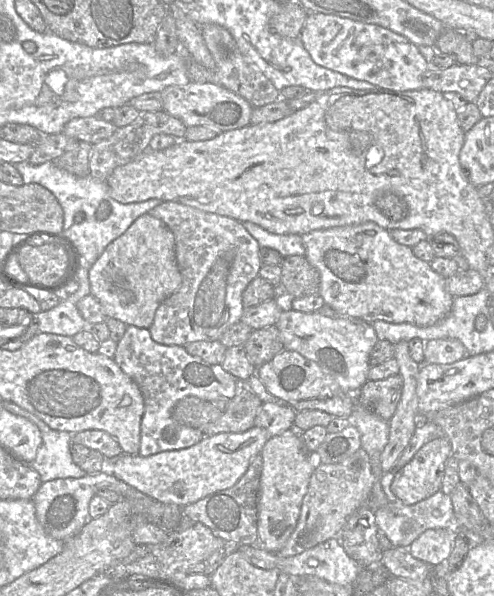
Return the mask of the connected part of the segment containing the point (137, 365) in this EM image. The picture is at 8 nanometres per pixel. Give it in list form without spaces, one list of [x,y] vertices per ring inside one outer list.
[[[133,325],[127,326],[124,336],[117,342],[113,359],[136,382],[144,398],[140,456],[188,448],[205,437],[200,430],[180,424],[173,417],[179,401],[195,396],[224,409],[245,386],[245,381],[225,371],[220,364],[209,364],[198,356],[192,356],[182,345],[159,344],[152,339],[149,329]]]

